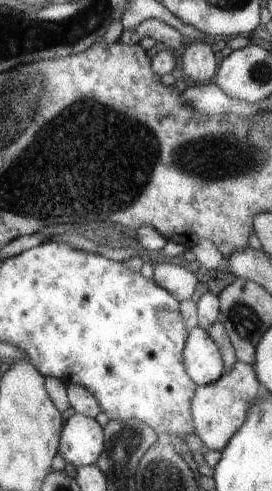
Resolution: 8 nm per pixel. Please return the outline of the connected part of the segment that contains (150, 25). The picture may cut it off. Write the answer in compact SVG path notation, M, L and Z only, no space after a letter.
M146 19L131 30L123 30L120 40L123 44L139 44L143 37L153 38L155 42L163 43L175 53L181 53L188 42L177 30L156 19Z

